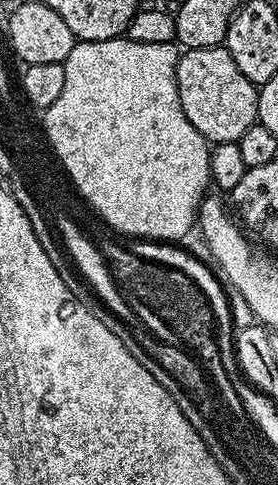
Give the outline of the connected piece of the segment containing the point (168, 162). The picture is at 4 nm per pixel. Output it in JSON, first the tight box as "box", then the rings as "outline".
{"box":[47,36,211,240],"outline":[[[127,36],[98,42],[78,41],[63,64],[63,92],[59,92],[59,100],[55,100],[47,116],[47,129],[53,133],[53,142],[61,158],[68,163],[73,178],[80,183],[81,190],[89,199],[116,226],[156,234],[162,240],[181,240],[177,238],[194,229],[201,201],[211,190],[211,146],[197,131],[195,124],[187,120],[183,104],[179,104],[178,57],[179,50],[173,42],[139,44]]]}

